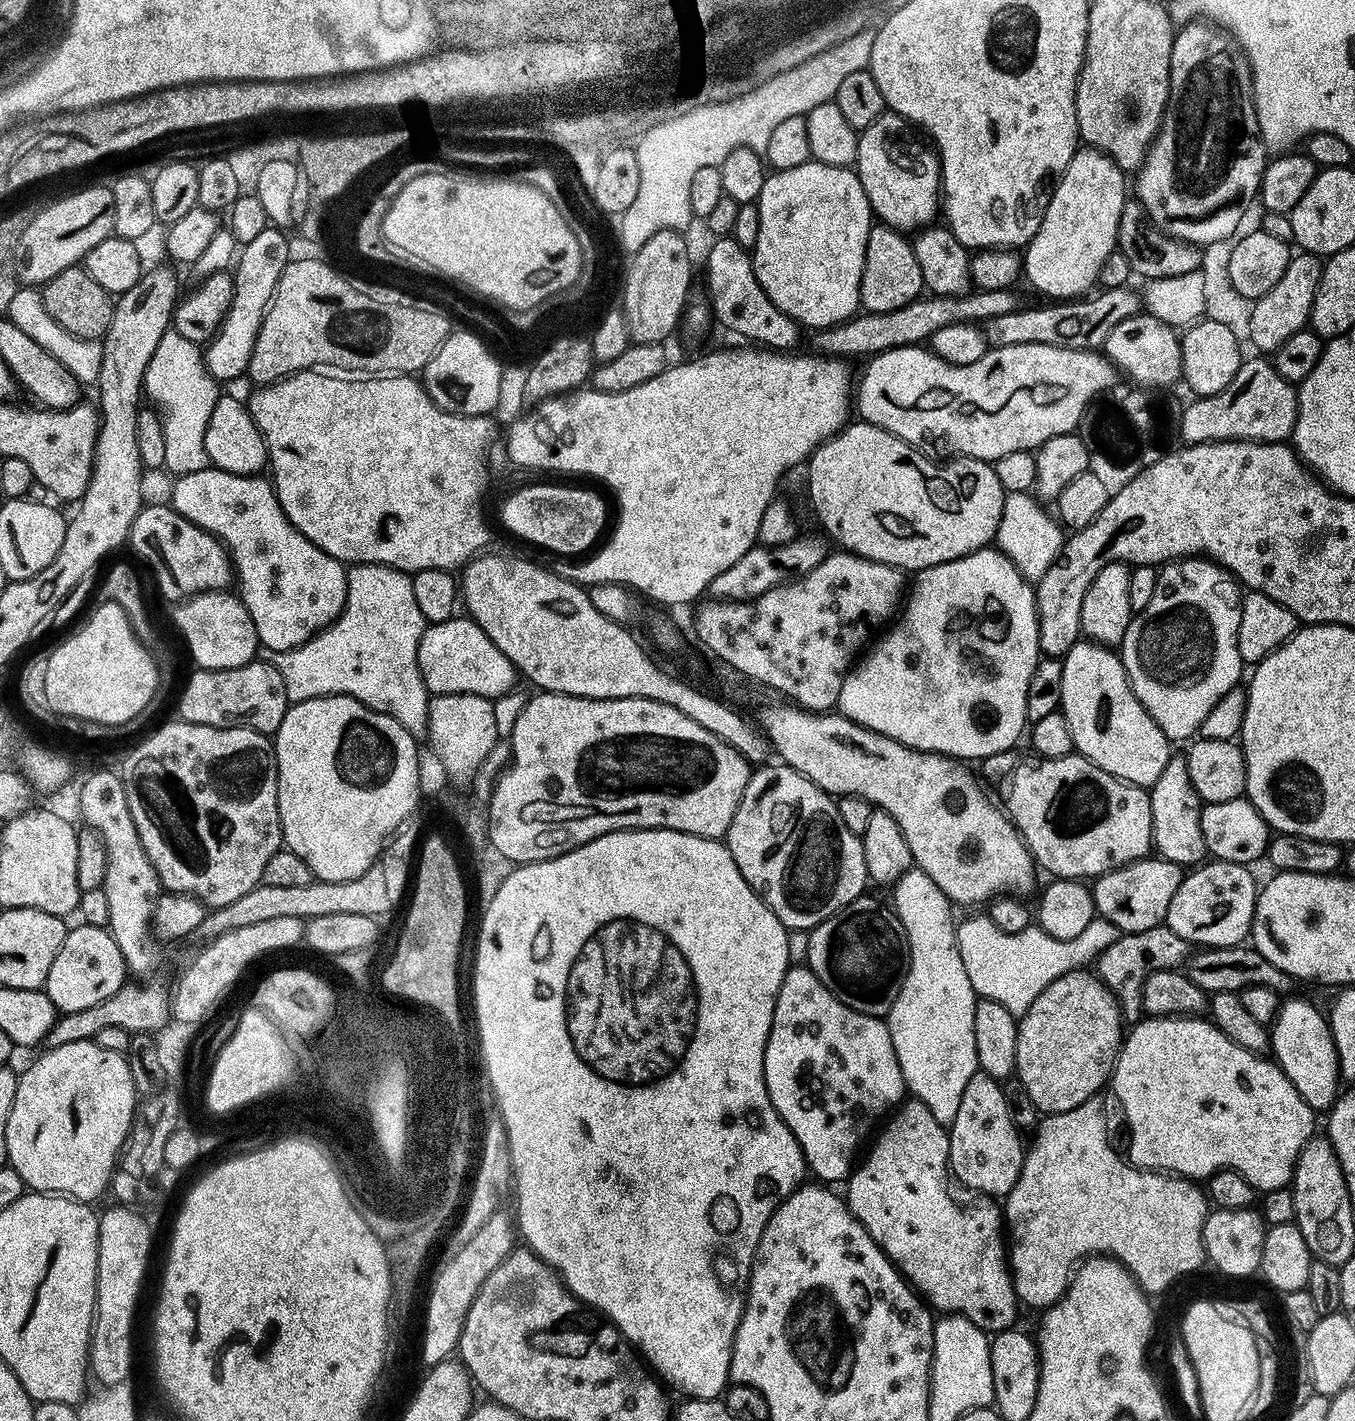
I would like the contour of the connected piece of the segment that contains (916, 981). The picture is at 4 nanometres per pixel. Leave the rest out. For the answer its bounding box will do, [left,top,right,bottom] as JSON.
[886,866,978,1126]

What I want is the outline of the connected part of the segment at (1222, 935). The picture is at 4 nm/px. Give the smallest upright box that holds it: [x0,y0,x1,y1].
[1167,859,1258,948]

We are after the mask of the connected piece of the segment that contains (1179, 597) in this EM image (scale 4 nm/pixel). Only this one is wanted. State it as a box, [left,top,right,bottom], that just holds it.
[1118,556,1242,742]

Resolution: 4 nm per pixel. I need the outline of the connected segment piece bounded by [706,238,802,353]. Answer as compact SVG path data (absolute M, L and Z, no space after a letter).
M716 238L711 241L712 249L708 252L708 289L706 295L708 302L712 306L712 314L717 325L720 324L724 328L729 328L732 332L737 332L740 336L745 336L745 341L751 342L756 346L763 346L768 350L775 350L787 353L800 340L801 325L796 323L794 318L787 316L782 310L778 310L778 306L774 306L774 302L770 302L770 298L766 294L766 290L762 290L762 286L756 277L756 271L752 265L752 257L749 249L738 246L738 242L731 238Z

